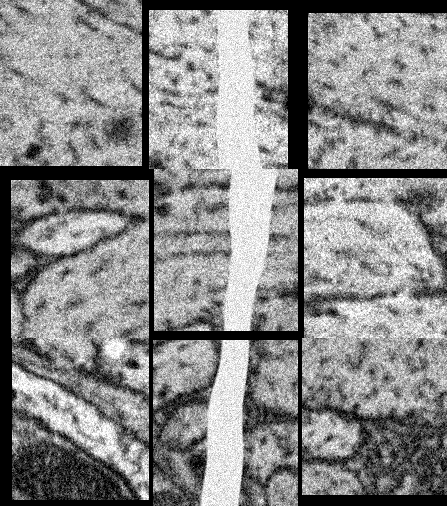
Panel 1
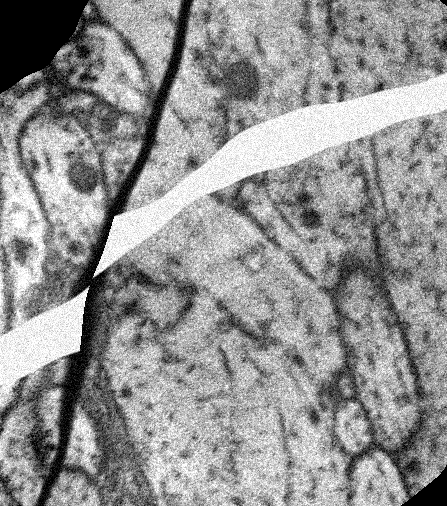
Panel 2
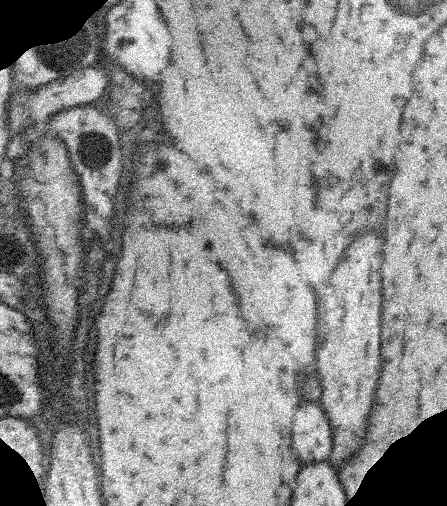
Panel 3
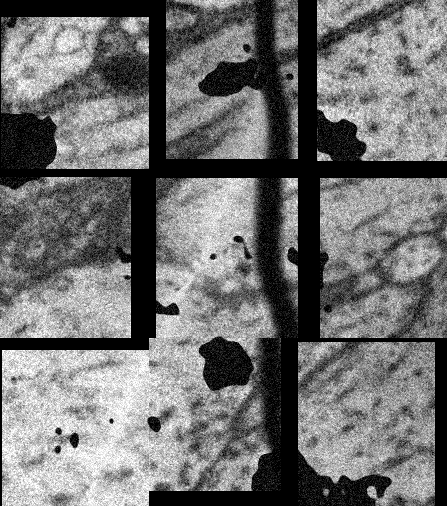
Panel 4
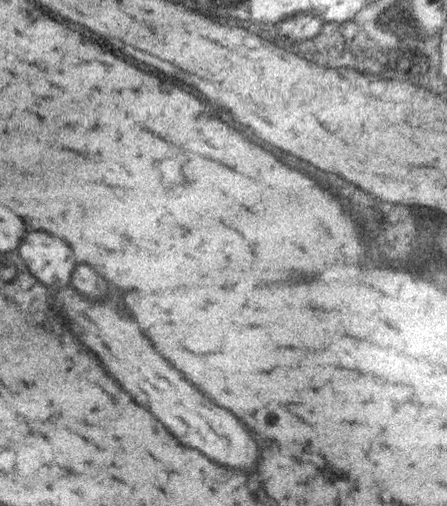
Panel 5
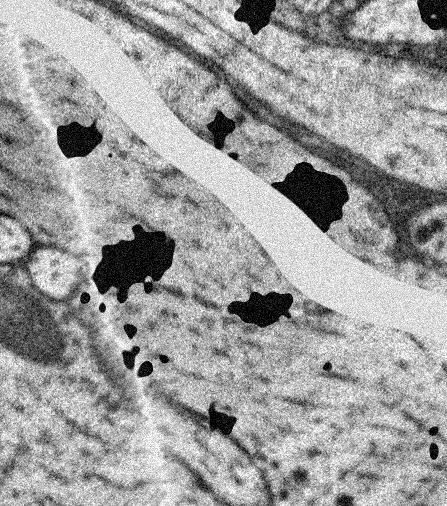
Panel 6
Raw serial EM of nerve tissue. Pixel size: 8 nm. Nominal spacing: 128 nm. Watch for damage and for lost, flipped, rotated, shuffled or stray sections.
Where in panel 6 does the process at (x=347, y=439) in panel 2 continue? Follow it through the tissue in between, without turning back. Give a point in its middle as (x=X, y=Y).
(x=50, y=271)

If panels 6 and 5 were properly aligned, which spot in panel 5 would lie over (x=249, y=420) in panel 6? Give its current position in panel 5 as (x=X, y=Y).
(x=266, y=409)

